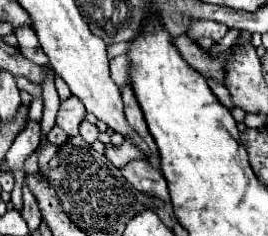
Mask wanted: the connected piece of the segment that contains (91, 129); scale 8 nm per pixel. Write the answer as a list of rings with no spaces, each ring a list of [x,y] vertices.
[[[83,121],[81,125],[79,125],[79,135],[81,137],[85,137],[85,141],[87,143],[93,143],[95,139],[97,139],[97,135],[99,135],[99,129],[93,125],[93,123],[89,123],[89,121]]]

